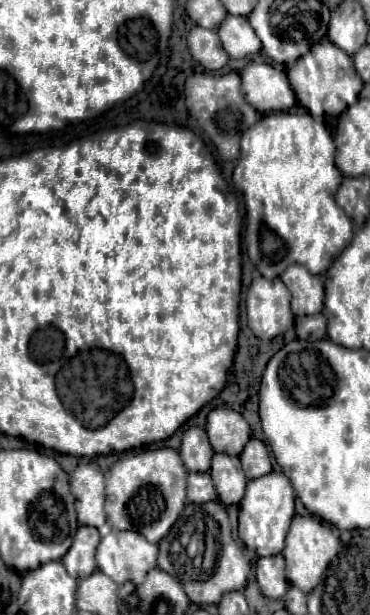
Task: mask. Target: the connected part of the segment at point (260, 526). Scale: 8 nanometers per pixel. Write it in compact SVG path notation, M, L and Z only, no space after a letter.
M272 471L264 477L248 481L246 495L240 503L238 535L250 551L258 553L258 557L270 557L274 553L282 553L284 537L286 537L290 521L294 517L294 499L296 499L294 489L284 473Z

